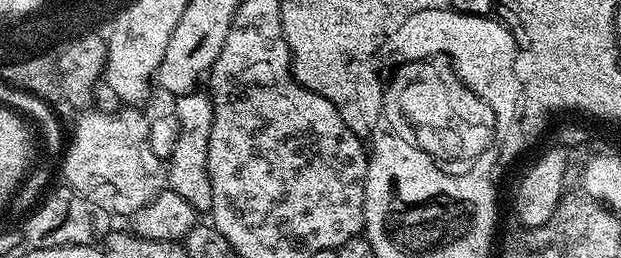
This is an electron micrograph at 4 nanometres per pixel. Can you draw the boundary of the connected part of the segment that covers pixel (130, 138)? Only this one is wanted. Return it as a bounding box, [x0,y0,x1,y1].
[66,107,166,215]

